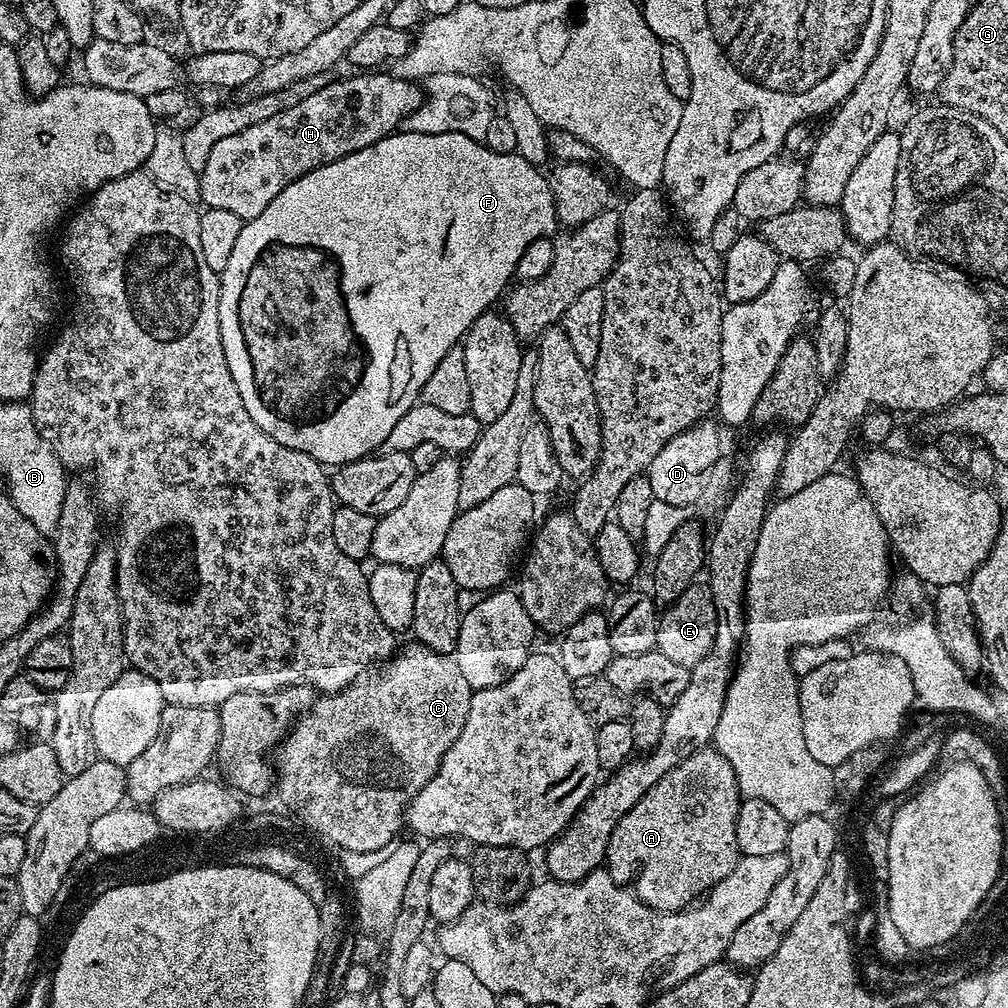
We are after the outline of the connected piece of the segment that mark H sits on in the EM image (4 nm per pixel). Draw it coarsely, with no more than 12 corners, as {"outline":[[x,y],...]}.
{"outline":[[332,80],[199,172],[203,207],[258,218],[290,182],[392,135],[419,83]]}

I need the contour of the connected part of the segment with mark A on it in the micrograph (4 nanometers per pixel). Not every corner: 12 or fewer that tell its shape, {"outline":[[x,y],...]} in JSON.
{"outline":[[700,749],[610,834],[606,871],[681,912],[739,862],[734,766]]}

